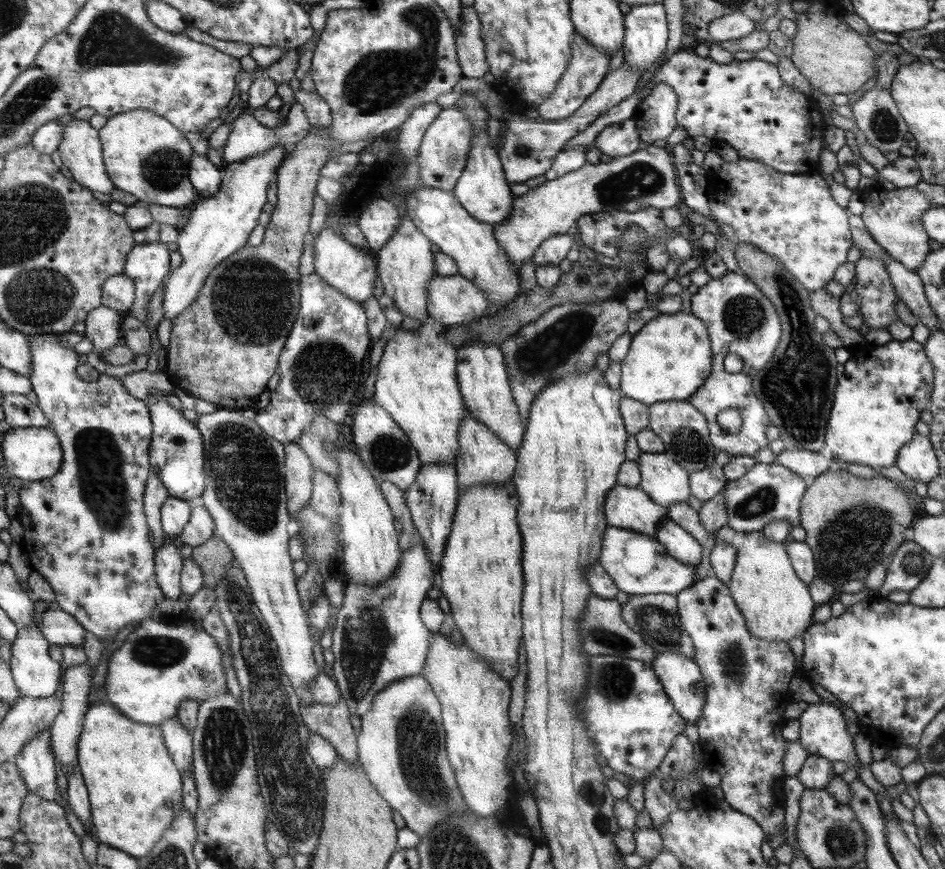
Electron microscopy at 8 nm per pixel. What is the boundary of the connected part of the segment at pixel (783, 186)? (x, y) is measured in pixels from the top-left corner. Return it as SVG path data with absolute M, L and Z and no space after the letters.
M738 157L737 161L723 161L719 170L711 175L714 185L713 190L708 193L709 214L729 243L751 244L771 258L777 258L777 262L791 276L795 276L809 294L824 288L835 275L836 268L845 263L845 254L852 244L847 212L833 202L827 184L819 178L818 173L784 174L776 172L761 161Z

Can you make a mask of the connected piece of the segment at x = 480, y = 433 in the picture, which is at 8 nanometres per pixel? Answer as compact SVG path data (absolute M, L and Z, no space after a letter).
M469 411L461 419L461 426L457 427L459 451L455 457L457 488L467 489L473 485L503 485L509 483L515 474L516 451L507 447L487 425L479 423Z

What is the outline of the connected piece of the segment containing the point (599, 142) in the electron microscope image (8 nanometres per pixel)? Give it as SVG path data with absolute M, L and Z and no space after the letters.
M632 119L613 123L603 128L594 140L599 152L613 157L624 157L635 152L640 146L640 134Z

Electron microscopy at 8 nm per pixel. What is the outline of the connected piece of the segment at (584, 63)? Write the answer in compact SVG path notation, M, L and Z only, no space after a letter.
M576 30L572 33L571 38L571 60L568 61L568 67L564 75L557 82L553 91L536 106L539 119L543 121L555 121L565 119L577 112L585 103L592 92L597 91L604 77L608 74L610 56L598 52L588 40L584 40Z

